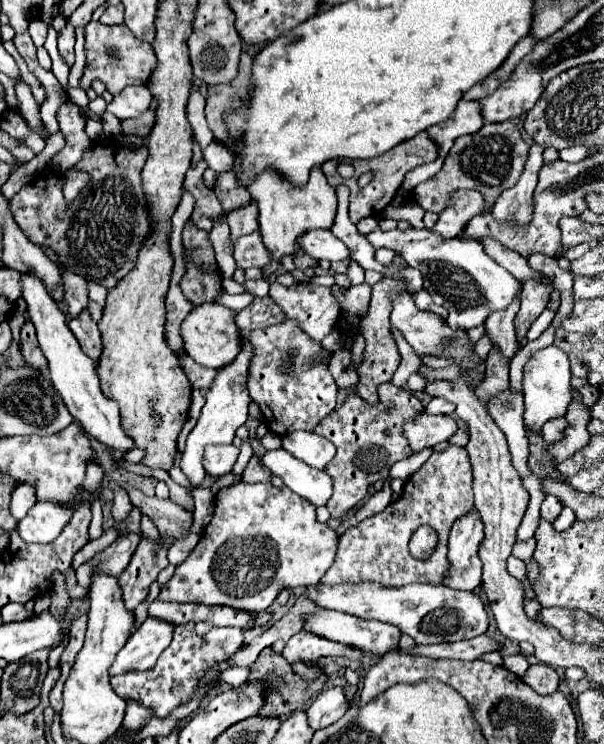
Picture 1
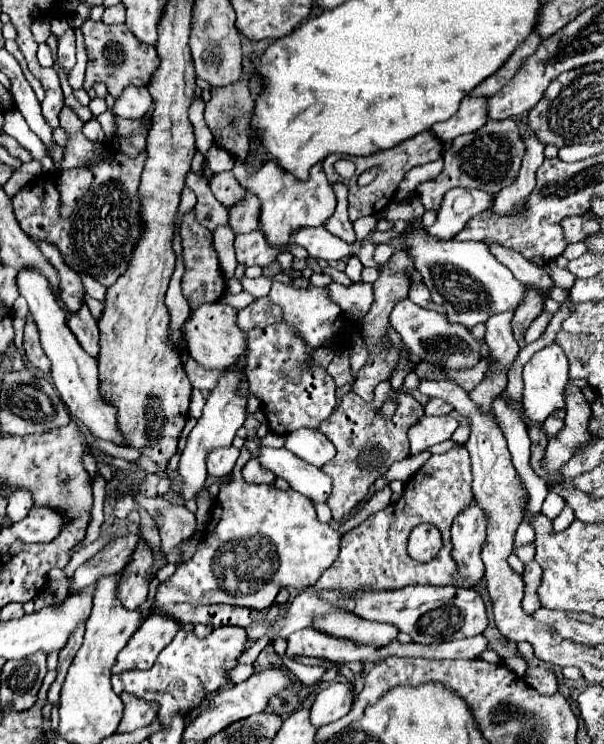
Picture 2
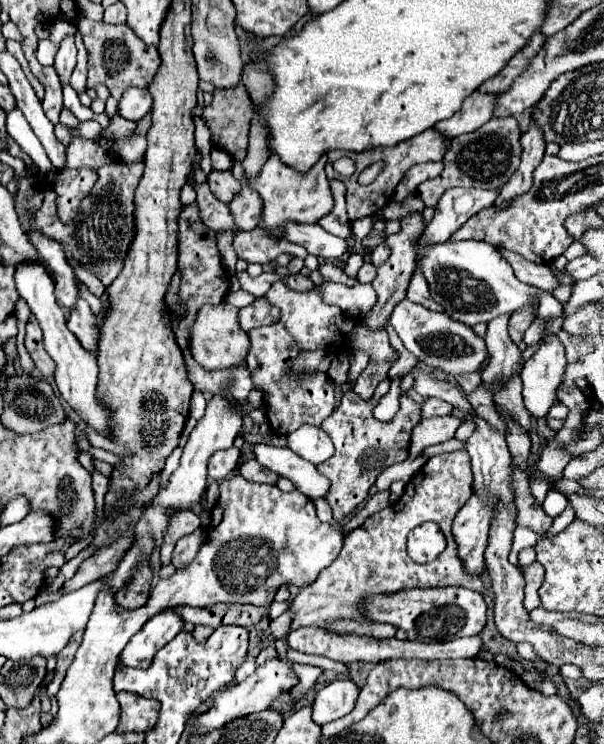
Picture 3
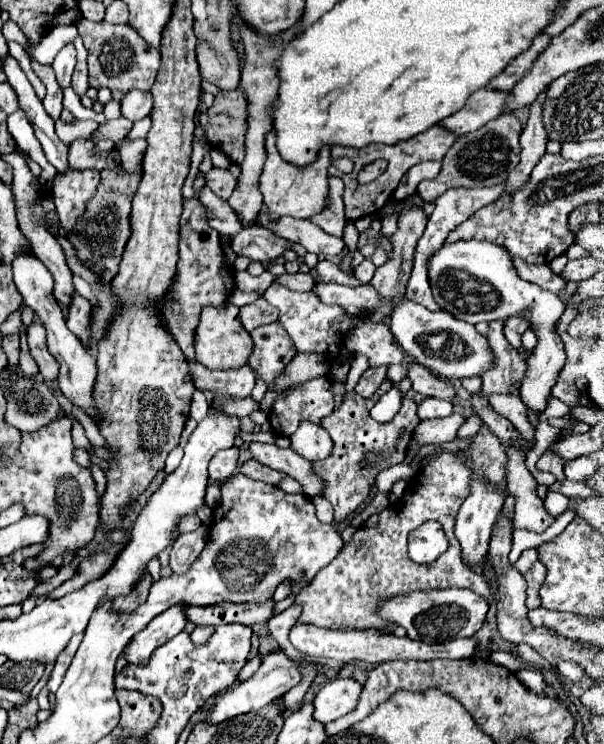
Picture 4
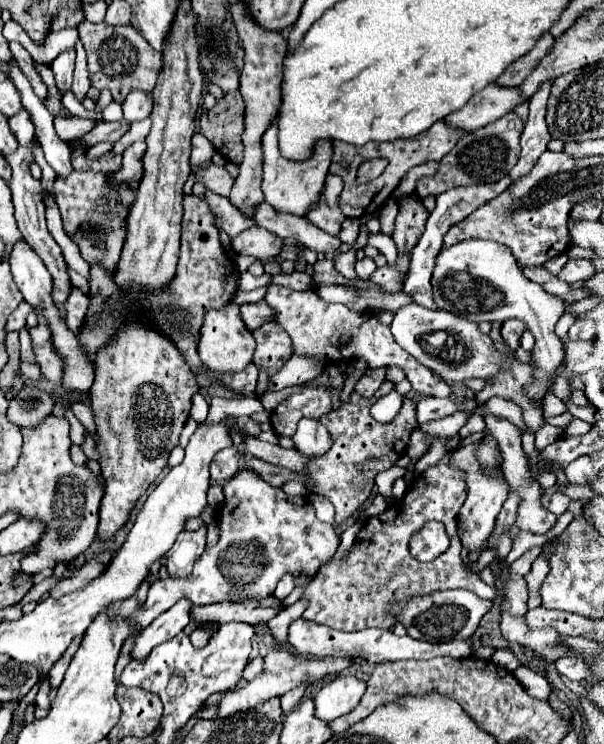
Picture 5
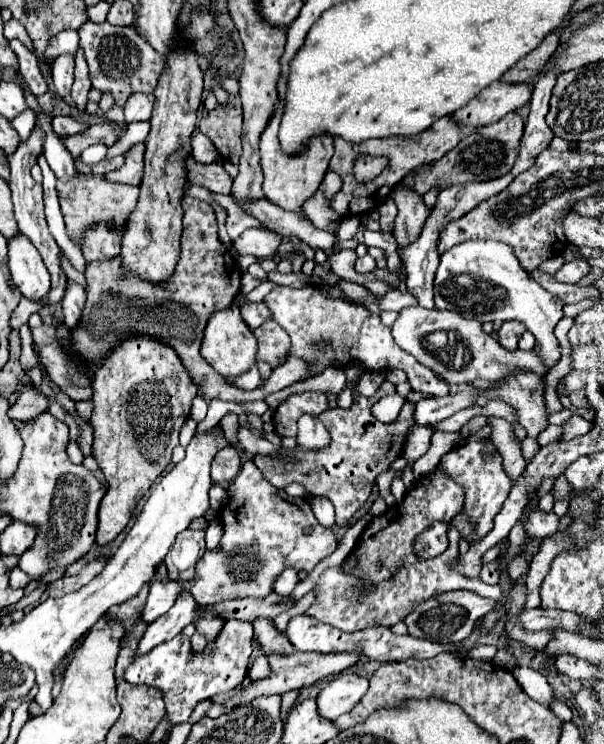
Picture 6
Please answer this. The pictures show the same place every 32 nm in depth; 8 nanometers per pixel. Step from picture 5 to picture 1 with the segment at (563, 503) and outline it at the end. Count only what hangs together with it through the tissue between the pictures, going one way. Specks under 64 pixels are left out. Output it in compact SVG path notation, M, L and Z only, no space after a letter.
M554 496L544 498L542 508L540 508L540 516L542 516L544 520L554 522L554 520L558 518L558 514L560 514L560 510L562 510L562 504L556 504L556 502L558 502L558 498L554 498Z

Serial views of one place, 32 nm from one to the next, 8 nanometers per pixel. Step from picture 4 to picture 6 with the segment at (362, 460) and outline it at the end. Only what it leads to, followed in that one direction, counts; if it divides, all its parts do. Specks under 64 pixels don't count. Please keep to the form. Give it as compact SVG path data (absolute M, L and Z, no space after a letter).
M386 380L372 398L358 394L354 396L352 408L330 408L328 412L324 412L320 420L330 432L332 442L328 448L320 452L302 452L302 448L296 446L294 454L298 456L298 464L288 466L288 464L282 464L280 460L270 460L270 458L266 460L264 456L252 456L252 462L260 466L264 478L276 488L284 488L290 482L298 482L310 494L326 496L336 508L336 524L344 526L354 516L354 512L360 510L360 506L368 500L374 486L374 478L380 472L388 470L390 464L396 458L400 458L404 452L404 436L408 436L410 426L382 424L370 412L370 408L382 396L388 396L392 392L396 392L396 388L392 382Z

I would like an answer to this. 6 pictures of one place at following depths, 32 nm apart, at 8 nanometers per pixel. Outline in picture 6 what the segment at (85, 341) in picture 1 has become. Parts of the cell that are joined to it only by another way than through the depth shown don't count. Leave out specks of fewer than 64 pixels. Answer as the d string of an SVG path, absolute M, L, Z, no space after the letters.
M68 280L68 290L62 300L62 310L64 310L64 324L68 328L76 328L80 312L84 310L84 288L80 284Z

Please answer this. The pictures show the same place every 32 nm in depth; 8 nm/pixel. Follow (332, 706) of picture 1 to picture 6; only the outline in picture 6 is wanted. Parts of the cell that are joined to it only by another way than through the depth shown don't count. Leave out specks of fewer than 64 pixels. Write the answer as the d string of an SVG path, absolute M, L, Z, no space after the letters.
M340 674L328 682L318 698L318 712L326 720L336 720L340 714L350 712L368 690L368 680L358 674Z

